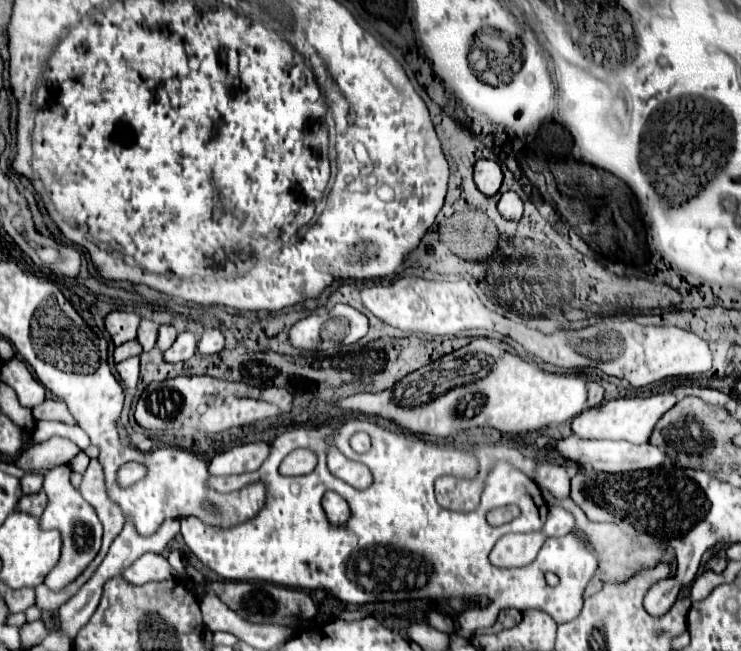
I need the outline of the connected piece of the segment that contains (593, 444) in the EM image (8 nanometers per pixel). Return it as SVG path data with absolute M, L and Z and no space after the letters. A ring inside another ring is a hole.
M576 434L564 438L558 442L558 452L580 464L580 466L590 466L598 472L630 472L630 470L644 470L644 468L656 468L656 466L670 466L670 458L666 456L666 452L662 452L662 448L654 446L654 444L630 444L630 442L614 442L614 440L584 440L578 438Z

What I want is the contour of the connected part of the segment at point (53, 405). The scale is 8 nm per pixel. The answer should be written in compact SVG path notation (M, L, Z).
M44 400L44 404L40 404L38 408L32 410L36 420L60 420L60 422L76 422L66 404L62 404L60 400Z

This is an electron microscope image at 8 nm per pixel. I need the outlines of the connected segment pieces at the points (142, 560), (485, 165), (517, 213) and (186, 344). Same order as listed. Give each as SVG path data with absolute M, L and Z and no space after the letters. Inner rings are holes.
M148 552L122 570L122 578L130 584L146 584L150 580L167 580L176 578L177 573L167 559L160 554Z
M488 158L476 162L476 166L474 166L474 182L486 196L494 196L500 190L502 178L504 178L504 172L502 172L498 162L488 160Z
M508 190L508 192L504 192L502 196L500 196L500 202L498 202L498 210L500 210L500 214L504 216L504 218L508 218L508 220L520 220L522 218L522 200L520 200L520 196L516 194L516 192L512 192L512 190Z
M186 330L186 332L180 332L174 346L170 350L164 352L164 360L166 362L184 362L188 358L192 358L198 350L198 338L194 332Z

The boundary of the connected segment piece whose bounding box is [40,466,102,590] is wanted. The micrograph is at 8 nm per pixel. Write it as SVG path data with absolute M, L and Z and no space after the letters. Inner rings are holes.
M56 466L44 476L44 490L48 494L48 506L40 518L42 528L50 530L56 528L62 534L62 556L56 568L46 576L46 586L60 590L66 584L70 584L78 572L82 572L98 554L100 544L102 544L102 524L98 520L96 510L80 496L80 492L70 484L68 480L68 466Z

